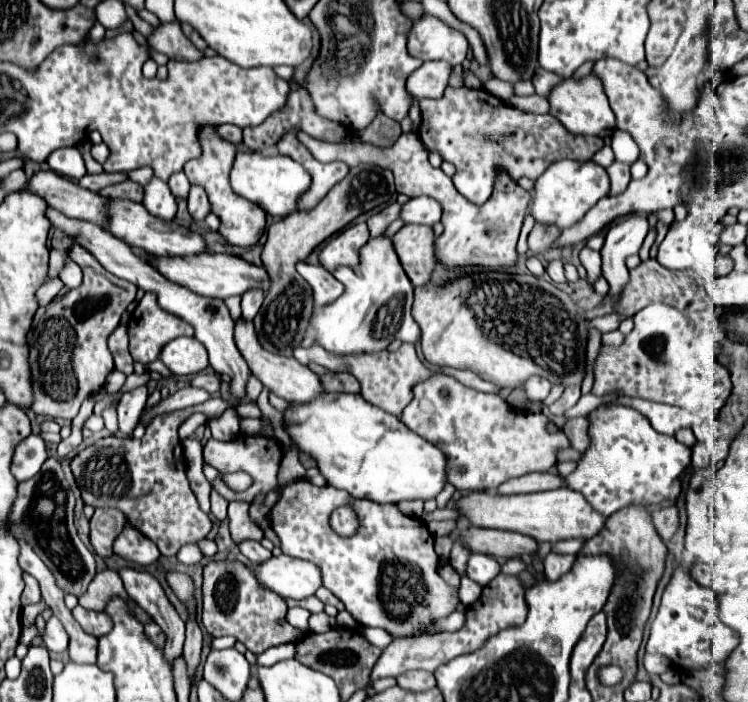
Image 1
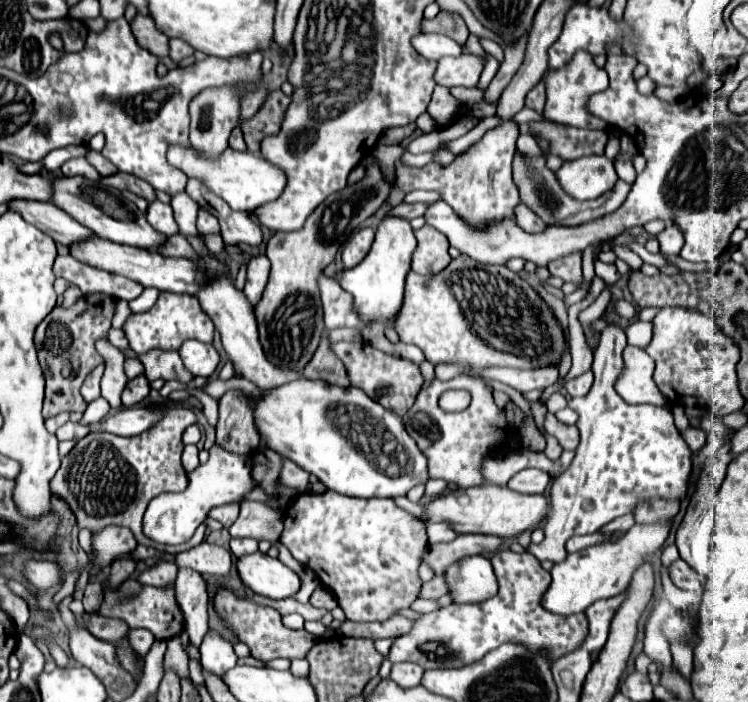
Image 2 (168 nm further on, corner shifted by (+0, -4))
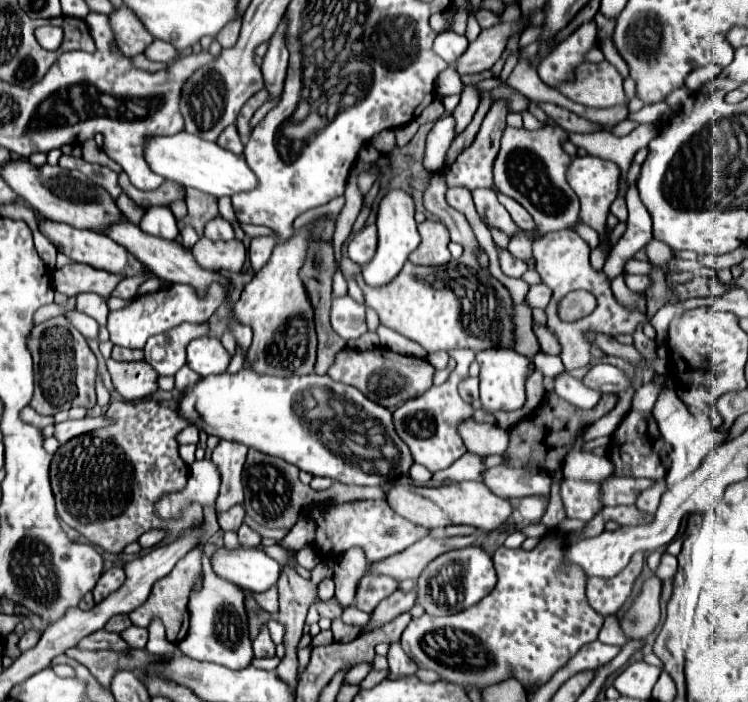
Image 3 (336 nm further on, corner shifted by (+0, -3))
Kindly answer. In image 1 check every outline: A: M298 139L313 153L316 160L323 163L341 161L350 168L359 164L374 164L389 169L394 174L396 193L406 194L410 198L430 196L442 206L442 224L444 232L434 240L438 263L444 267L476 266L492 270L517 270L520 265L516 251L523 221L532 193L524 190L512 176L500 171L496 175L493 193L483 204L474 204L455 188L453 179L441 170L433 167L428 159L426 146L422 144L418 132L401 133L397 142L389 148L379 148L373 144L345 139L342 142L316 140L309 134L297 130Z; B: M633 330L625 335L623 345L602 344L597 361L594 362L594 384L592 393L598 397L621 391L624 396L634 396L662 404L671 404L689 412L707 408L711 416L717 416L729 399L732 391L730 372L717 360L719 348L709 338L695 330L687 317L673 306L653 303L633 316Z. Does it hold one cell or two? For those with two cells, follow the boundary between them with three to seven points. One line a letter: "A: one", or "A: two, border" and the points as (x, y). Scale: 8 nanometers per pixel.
A: one
B: one

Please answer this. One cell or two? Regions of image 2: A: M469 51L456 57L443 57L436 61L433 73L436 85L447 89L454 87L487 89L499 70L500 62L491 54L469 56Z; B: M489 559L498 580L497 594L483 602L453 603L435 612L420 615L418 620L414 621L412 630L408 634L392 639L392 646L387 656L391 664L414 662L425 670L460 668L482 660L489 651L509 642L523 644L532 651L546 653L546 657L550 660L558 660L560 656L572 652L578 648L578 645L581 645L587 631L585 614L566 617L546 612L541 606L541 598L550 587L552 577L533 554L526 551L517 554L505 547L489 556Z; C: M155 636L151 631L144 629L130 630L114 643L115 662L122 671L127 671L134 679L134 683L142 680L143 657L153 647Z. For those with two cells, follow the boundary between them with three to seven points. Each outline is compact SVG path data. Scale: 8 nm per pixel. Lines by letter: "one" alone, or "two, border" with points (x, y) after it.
A: two, border (482, 55), (484, 61), (476, 83), (477, 86)
B: one
C: two, border (126, 634), (128, 642), (142, 657)

